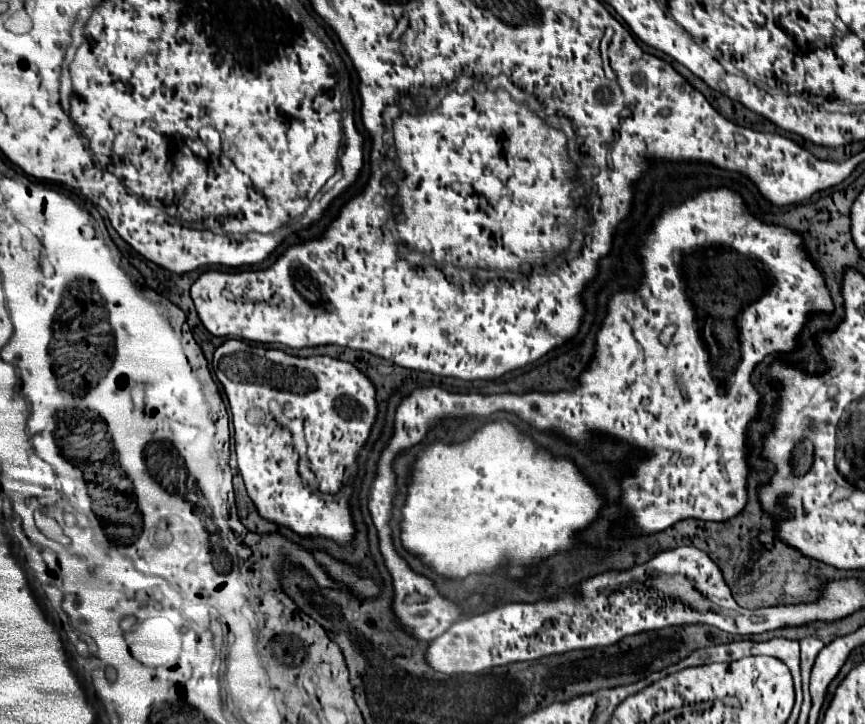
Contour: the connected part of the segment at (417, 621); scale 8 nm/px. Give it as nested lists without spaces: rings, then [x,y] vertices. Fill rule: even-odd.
[[[719,187],[719,189],[703,189],[699,191],[697,195],[693,197],[687,197],[681,205],[675,205],[675,207],[663,207],[661,215],[653,221],[653,225],[639,237],[637,245],[635,245],[635,253],[641,261],[641,277],[637,281],[637,287],[635,289],[627,289],[627,291],[617,291],[609,297],[607,301],[607,313],[605,313],[605,319],[601,323],[601,329],[597,331],[595,335],[595,351],[593,351],[593,357],[589,361],[589,365],[585,367],[585,371],[579,375],[579,381],[577,381],[577,387],[571,389],[571,391],[529,391],[529,393],[523,393],[523,395],[515,395],[515,393],[501,393],[501,395],[479,395],[479,393],[449,393],[441,387],[417,387],[413,389],[409,395],[405,395],[395,411],[395,423],[393,423],[393,435],[389,437],[389,442],[385,447],[381,458],[377,465],[377,471],[375,471],[375,479],[371,483],[371,491],[369,491],[369,499],[367,499],[367,511],[371,515],[371,521],[377,529],[377,539],[379,539],[379,551],[381,551],[381,557],[383,557],[383,563],[387,567],[387,571],[391,573],[391,579],[393,579],[393,605],[391,605],[391,611],[395,615],[395,621],[399,623],[399,627],[409,635],[413,637],[415,641],[419,643],[429,643],[433,641],[437,635],[445,633],[461,615],[461,607],[445,601],[437,589],[433,587],[433,583],[427,579],[427,577],[421,577],[417,575],[415,571],[411,571],[405,563],[405,559],[401,559],[395,549],[393,549],[393,543],[391,543],[391,529],[389,529],[389,513],[391,513],[391,501],[393,501],[393,495],[395,495],[395,477],[393,477],[393,471],[391,471],[391,461],[393,457],[397,455],[397,451],[405,449],[405,447],[411,447],[411,445],[417,445],[419,441],[425,439],[429,427],[439,421],[439,419],[457,419],[457,417],[463,417],[463,415],[471,415],[471,417],[485,417],[485,415],[493,415],[497,411],[509,411],[509,413],[515,413],[519,415],[521,419],[525,419],[527,423],[535,425],[537,429],[555,429],[559,433],[563,433],[563,437],[567,437],[569,441],[575,441],[577,445],[587,445],[591,433],[595,431],[601,431],[601,433],[609,433],[617,439],[627,439],[629,443],[633,443],[635,447],[643,449],[647,453],[647,459],[645,461],[639,461],[635,463],[635,475],[631,477],[625,477],[623,479],[623,505],[629,509],[629,513],[633,515],[633,521],[629,525],[629,533],[655,533],[655,531],[663,531],[667,527],[671,527],[673,523],[677,521],[683,521],[683,519],[703,519],[703,521],[715,521],[715,523],[723,523],[723,521],[729,521],[733,517],[737,517],[745,505],[747,505],[747,477],[749,473],[753,471],[747,463],[747,455],[749,455],[749,445],[747,445],[747,429],[749,429],[749,423],[751,421],[757,421],[759,419],[759,405],[763,401],[763,395],[761,391],[751,385],[751,373],[753,369],[767,357],[767,355],[785,355],[785,353],[793,353],[797,351],[799,347],[799,335],[803,331],[803,327],[807,325],[807,319],[811,313],[825,313],[825,315],[831,315],[833,313],[833,299],[829,295],[829,289],[825,285],[825,279],[821,275],[821,271],[817,269],[815,261],[811,259],[809,251],[803,247],[803,237],[789,229],[789,227],[783,227],[783,225],[775,225],[775,223],[765,223],[761,219],[757,219],[745,205],[743,197],[739,193],[735,193],[731,187]],[[669,323],[675,323],[679,325],[679,335],[673,337],[671,345],[669,347],[663,347],[661,341],[659,341],[659,333],[663,327],[667,327]],[[675,371],[683,377],[683,383],[685,383],[685,393],[679,391],[677,383],[671,379],[675,375]]]

